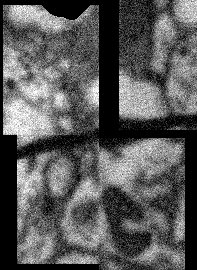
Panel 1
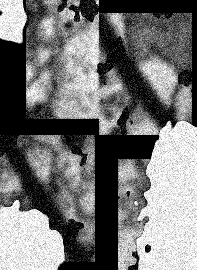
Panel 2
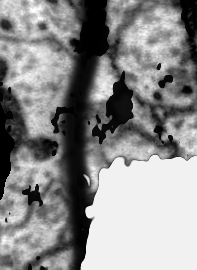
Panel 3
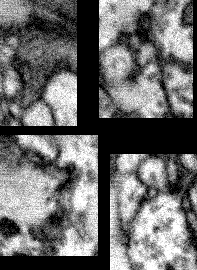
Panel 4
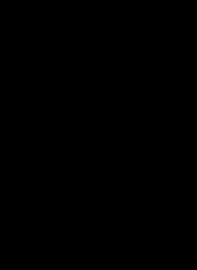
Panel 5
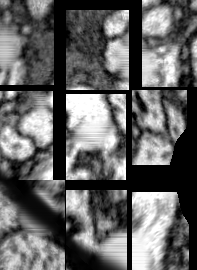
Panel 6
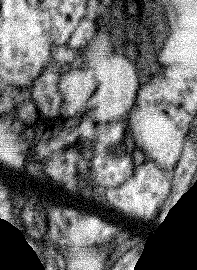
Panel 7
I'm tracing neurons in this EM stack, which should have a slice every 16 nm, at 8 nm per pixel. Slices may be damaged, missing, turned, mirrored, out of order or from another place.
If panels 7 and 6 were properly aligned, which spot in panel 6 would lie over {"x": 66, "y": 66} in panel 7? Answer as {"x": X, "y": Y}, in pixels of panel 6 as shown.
{"x": 15, "y": 115}

